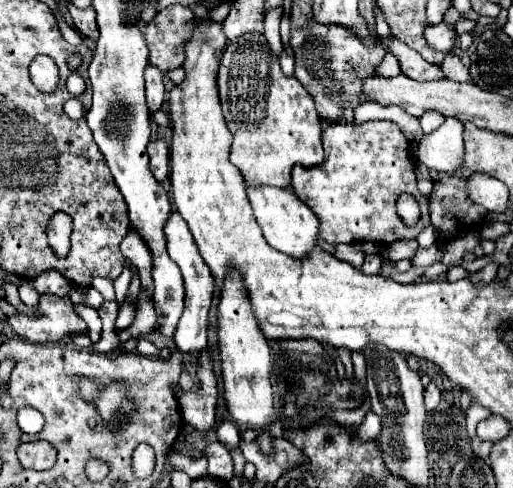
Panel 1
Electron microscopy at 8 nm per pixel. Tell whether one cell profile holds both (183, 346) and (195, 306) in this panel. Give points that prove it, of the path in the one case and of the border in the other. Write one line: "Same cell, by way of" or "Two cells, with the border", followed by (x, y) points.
Same cell, by way of (194, 326)

